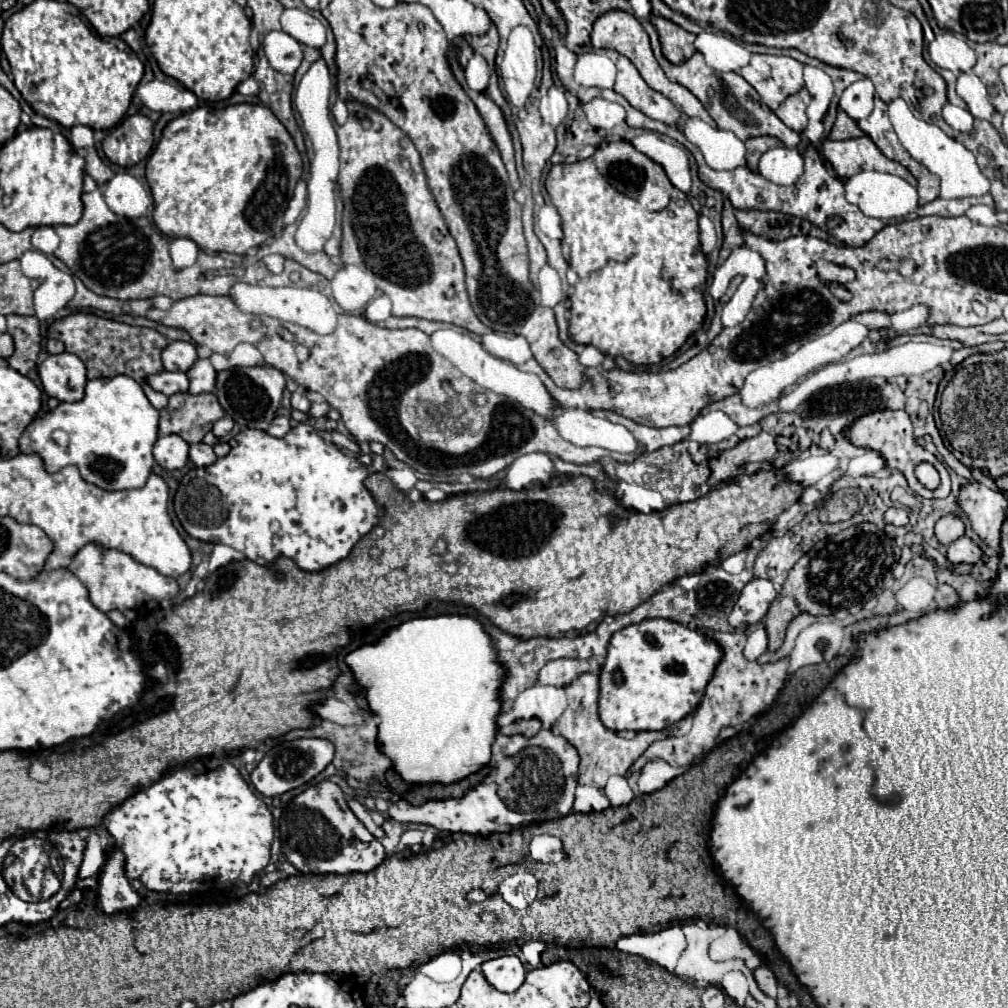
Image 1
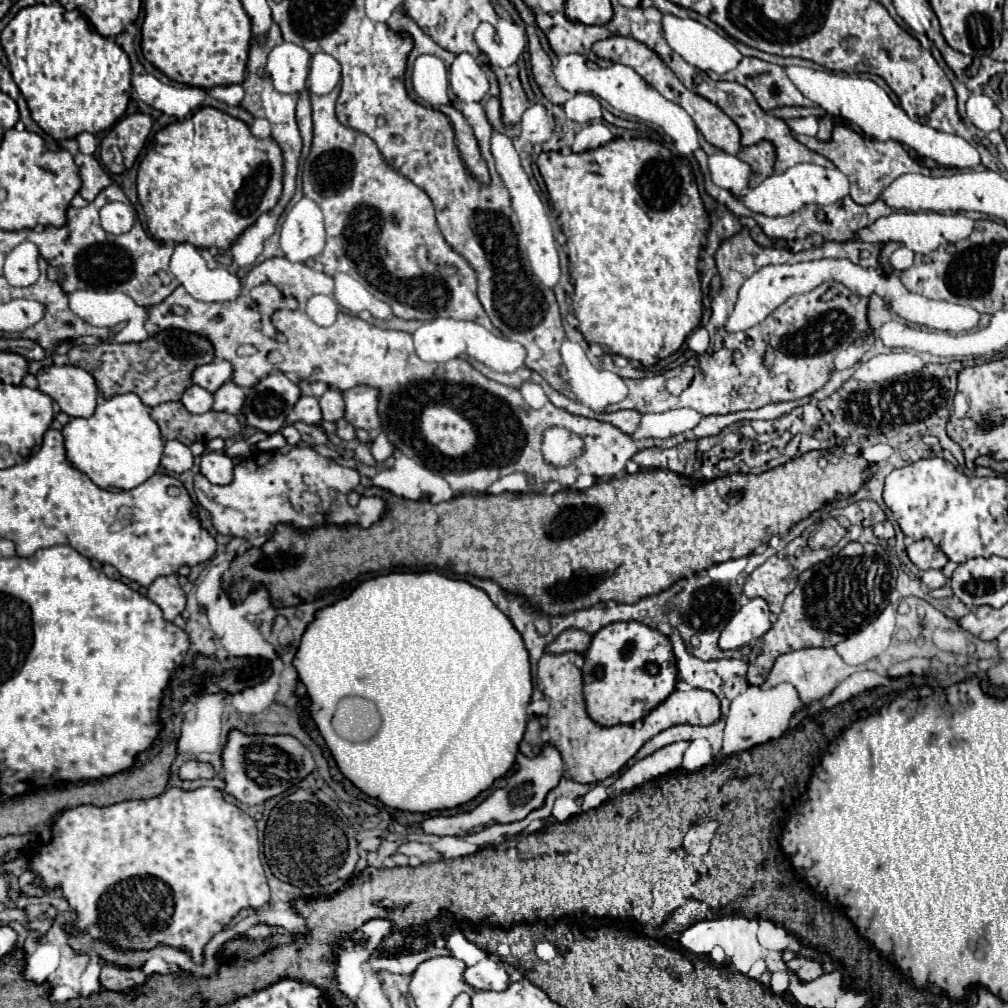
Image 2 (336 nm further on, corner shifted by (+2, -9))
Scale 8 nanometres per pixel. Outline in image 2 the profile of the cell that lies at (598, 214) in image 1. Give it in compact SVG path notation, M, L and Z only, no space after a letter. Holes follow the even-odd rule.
M614 138L606 146L600 146L596 150L586 150L580 154L560 154L560 152L542 152L536 160L538 170L546 182L550 202L554 210L558 212L558 222L560 228L566 236L566 246L568 246L568 256L570 256L570 276L574 282L574 294L572 294L572 306L574 306L574 316L580 322L580 332L590 344L600 344L604 352L620 354L628 360L636 360L642 366L652 366L660 358L666 358L674 354L686 336L698 328L700 316L702 316L702 290L700 290L700 274L698 274L698 256L700 256L700 246L702 238L706 236L710 228L710 218L704 208L704 202L698 194L698 188L694 188L694 176L690 170L690 162L682 156L674 156L666 146L660 142L654 142L650 138Z

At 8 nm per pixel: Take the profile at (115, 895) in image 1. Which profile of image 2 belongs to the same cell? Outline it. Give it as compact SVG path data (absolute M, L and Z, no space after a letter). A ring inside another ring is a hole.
M104 964L100 974L100 984L112 992L130 992L132 986L140 986L146 982L146 974L142 970L128 970L114 964Z

